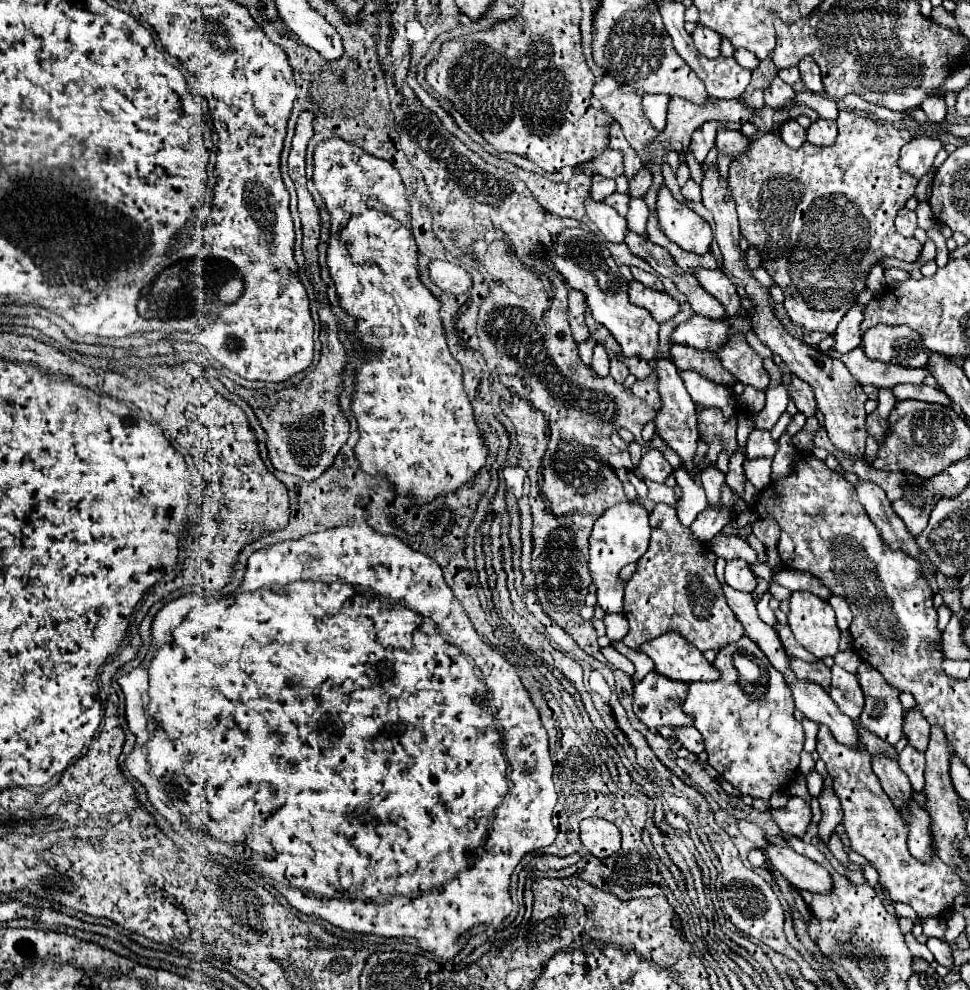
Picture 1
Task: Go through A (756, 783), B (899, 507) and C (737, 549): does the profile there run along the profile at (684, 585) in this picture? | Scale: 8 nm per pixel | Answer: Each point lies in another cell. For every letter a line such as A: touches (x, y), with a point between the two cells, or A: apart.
A: touches (731, 643)
B: apart
C: touches (711, 550)

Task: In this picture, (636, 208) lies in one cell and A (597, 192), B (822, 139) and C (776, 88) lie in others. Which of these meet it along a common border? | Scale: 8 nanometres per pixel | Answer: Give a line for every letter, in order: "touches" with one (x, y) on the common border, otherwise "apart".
A: apart
B: apart
C: apart

